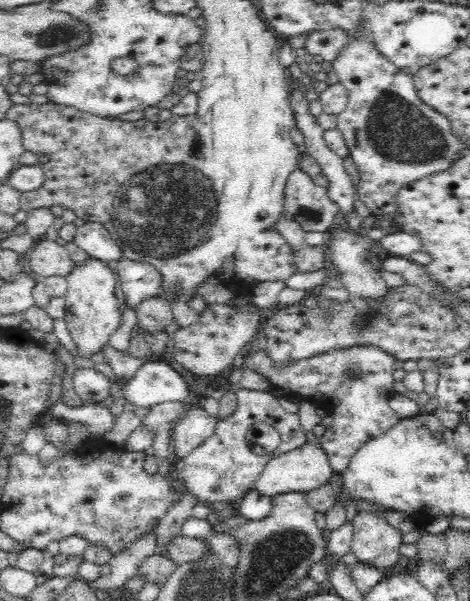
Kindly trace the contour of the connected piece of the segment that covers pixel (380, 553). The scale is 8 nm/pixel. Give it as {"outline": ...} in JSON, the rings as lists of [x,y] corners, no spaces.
{"outline":[[[376,512],[357,513],[352,523],[353,526],[353,540],[351,550],[356,554],[358,560],[373,565],[382,571],[385,568],[395,566],[402,554],[399,548],[403,544],[403,532],[397,528],[390,526],[388,522],[379,516]]]}

